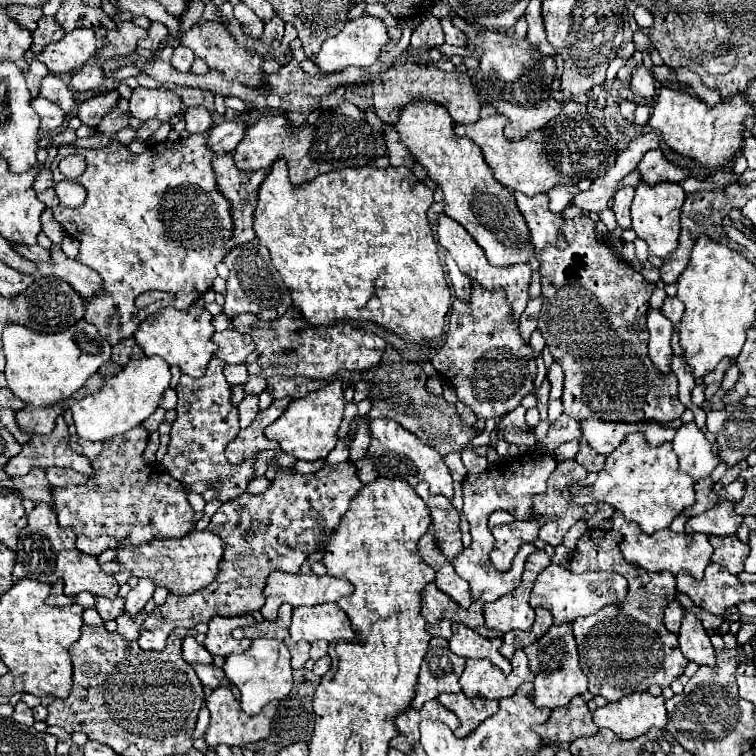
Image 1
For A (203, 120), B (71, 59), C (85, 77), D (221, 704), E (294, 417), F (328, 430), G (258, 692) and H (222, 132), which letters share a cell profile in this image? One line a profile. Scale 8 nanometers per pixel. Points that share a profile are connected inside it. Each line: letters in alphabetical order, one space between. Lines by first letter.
A
B
C
D
E F
G
H

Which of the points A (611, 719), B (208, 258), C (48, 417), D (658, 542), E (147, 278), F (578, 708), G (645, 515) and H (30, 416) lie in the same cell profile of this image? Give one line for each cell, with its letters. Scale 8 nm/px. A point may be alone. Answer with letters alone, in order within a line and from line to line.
A
B E
C H
D
F
G

